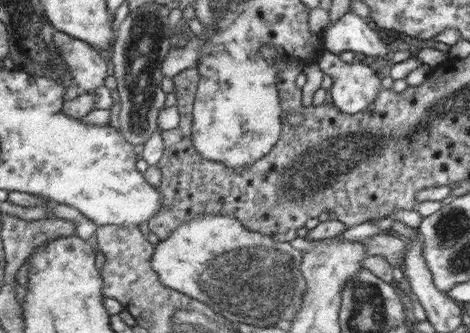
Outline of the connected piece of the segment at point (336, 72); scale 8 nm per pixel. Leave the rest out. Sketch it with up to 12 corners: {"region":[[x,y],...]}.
{"region":[[324,49],[315,63],[331,77],[331,103],[365,110],[381,87],[366,64]]}

